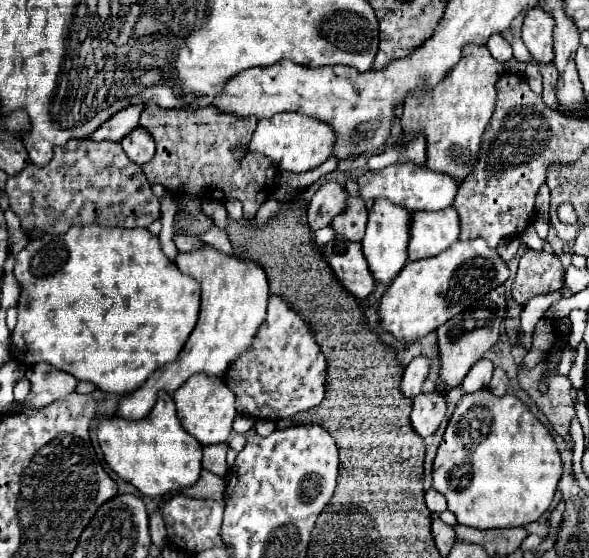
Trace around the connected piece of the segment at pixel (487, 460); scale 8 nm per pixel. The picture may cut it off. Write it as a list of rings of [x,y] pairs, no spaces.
[[[480,389],[464,395],[448,421],[432,467],[432,487],[446,497],[448,511],[456,515],[460,525],[474,529],[524,527],[538,521],[550,507],[560,475],[562,461],[548,427],[542,425],[518,397],[496,397],[488,389]]]

